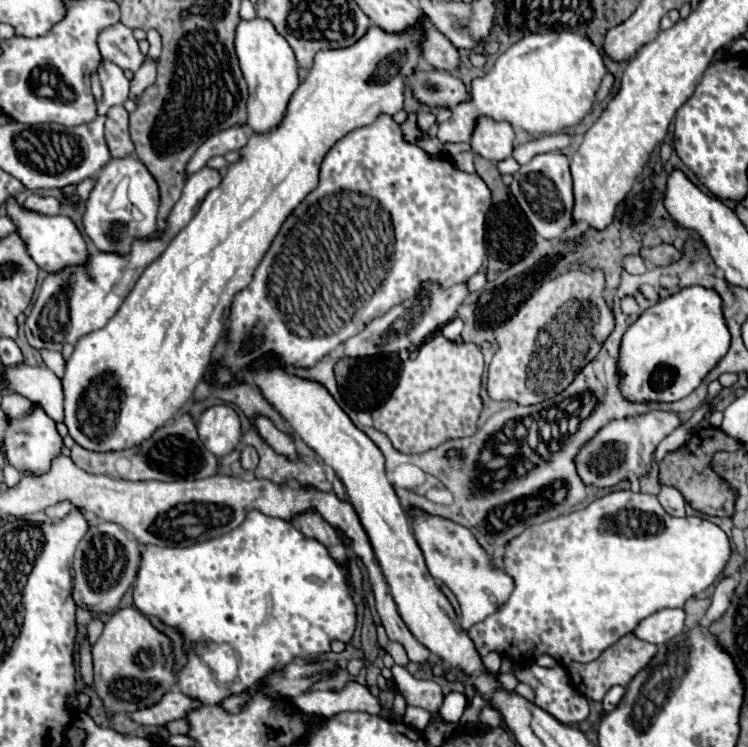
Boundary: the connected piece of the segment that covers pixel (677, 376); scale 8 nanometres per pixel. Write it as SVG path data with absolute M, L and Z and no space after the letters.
M689 286L681 292L657 302L647 308L639 320L625 332L619 352L619 372L621 372L621 392L625 398L635 402L675 402L689 396L709 370L727 354L731 344L731 334L723 318L723 300L713 288Z

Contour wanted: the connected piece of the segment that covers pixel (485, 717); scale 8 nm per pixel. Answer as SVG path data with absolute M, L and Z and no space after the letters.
M483 708L483 710L481 710L479 720L481 720L483 724L487 724L487 726L493 726L493 728L501 724L501 716L499 716L493 708Z

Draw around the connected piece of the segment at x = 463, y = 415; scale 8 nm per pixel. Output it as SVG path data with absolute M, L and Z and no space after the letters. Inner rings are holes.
M441 334L429 338L415 358L403 362L399 382L387 402L371 412L373 428L387 434L403 454L435 448L451 438L473 436L483 410L479 396L483 376L483 354L475 344L455 344Z

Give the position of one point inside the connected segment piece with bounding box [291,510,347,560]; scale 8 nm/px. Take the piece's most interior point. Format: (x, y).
(310, 523)

